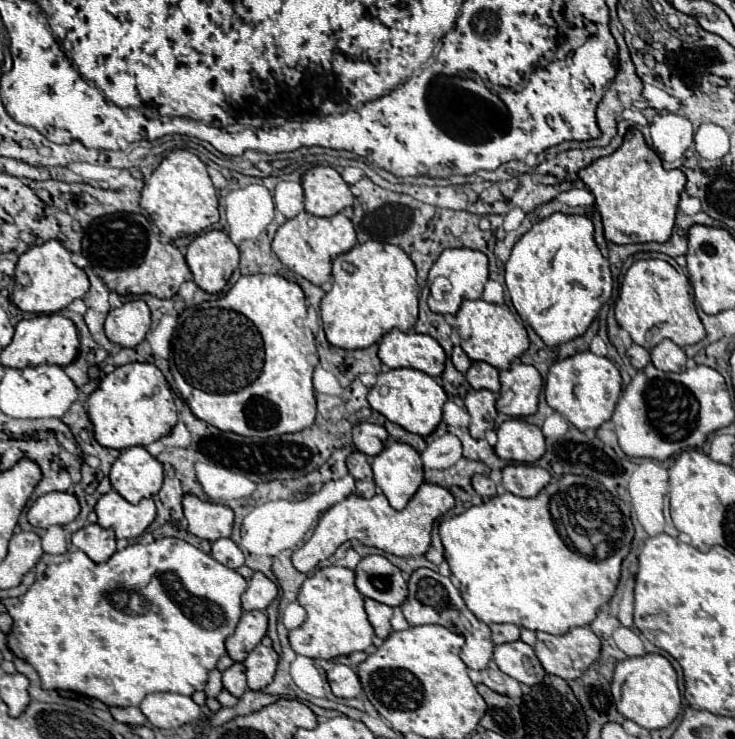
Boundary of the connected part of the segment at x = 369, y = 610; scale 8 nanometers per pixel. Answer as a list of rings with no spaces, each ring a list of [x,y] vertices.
[[[366,598],[366,614],[368,614],[368,620],[376,632],[378,638],[388,638],[392,634],[392,628],[390,628],[390,620],[392,620],[392,614],[394,614],[394,608],[388,606],[388,604],[382,604],[382,602],[376,602],[372,598]]]

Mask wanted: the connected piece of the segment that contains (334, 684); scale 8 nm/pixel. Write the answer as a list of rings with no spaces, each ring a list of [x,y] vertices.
[[[334,664],[334,668],[328,670],[328,684],[338,698],[356,698],[362,692],[358,672],[346,664]]]

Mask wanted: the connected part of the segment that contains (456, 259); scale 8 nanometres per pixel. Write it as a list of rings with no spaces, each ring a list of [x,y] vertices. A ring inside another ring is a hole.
[[[448,248],[448,250],[444,250],[440,254],[440,258],[430,268],[428,284],[432,284],[432,280],[436,276],[446,276],[450,280],[450,284],[452,284],[452,290],[446,292],[446,296],[442,300],[434,300],[434,298],[428,296],[430,310],[438,312],[438,314],[456,314],[458,308],[460,308],[460,304],[464,300],[478,300],[478,298],[482,298],[484,284],[488,282],[488,258],[480,250],[472,250],[472,248]]]

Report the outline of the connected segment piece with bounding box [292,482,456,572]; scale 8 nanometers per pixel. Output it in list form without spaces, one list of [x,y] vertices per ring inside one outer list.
[[[424,482],[418,488],[418,492],[412,496],[408,506],[400,512],[390,506],[384,494],[376,494],[370,500],[350,494],[346,500],[334,504],[328,512],[322,514],[314,536],[292,554],[292,564],[300,572],[310,572],[316,564],[320,564],[322,560],[328,560],[336,552],[336,548],[348,542],[350,538],[358,538],[366,546],[374,546],[402,558],[426,554],[426,550],[432,544],[430,534],[432,534],[434,520],[446,514],[450,508],[454,508],[454,504],[456,502],[450,490],[438,484],[430,484],[430,482]]]

